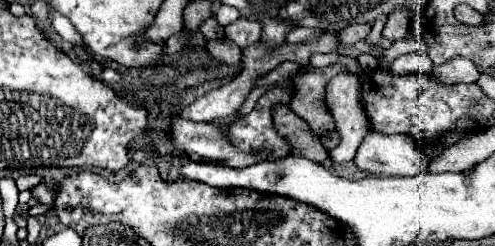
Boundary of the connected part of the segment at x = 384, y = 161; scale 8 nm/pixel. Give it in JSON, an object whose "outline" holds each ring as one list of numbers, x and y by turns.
{"outline":[[368,131,362,145,356,151,354,165,360,171,370,171,372,177,402,177,418,175,420,159,418,145,412,137,402,135,380,135]]}

